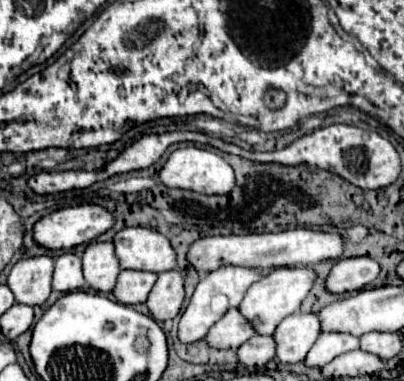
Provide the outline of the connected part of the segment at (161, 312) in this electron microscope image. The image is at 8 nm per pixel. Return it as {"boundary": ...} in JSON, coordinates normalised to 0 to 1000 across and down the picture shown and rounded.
{"boundary":[[[423,706],[394,717],[394,732],[379,748],[359,801],[384,843],[418,843],[443,822],[453,780],[458,780],[453,722],[438,706]]]}

